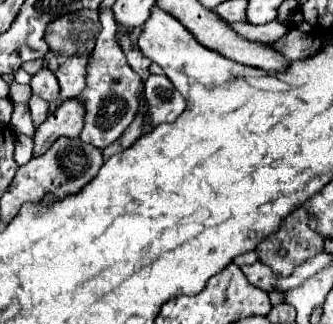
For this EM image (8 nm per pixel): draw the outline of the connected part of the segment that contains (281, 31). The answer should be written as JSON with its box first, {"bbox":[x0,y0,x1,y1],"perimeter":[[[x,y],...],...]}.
{"bbox":[232,21,288,45],"perimeter":[[[240,21],[240,23],[234,23],[232,29],[236,29],[242,37],[246,37],[250,41],[268,43],[268,45],[274,45],[278,39],[282,39],[284,35],[288,35],[288,27],[284,27],[278,21],[270,21],[266,25],[252,25],[252,23]]]}

